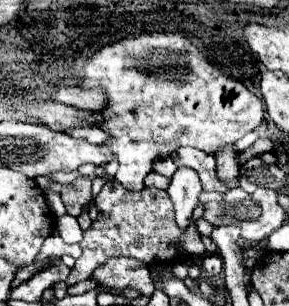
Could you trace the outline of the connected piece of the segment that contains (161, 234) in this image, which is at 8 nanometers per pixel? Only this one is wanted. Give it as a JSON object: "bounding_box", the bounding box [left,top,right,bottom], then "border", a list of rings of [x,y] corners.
{"bounding_box":[68,179,206,287],"border":[[[110,179],[100,195],[96,195],[96,209],[98,219],[88,231],[84,231],[84,239],[80,241],[82,257],[76,259],[76,265],[68,275],[68,287],[88,279],[92,271],[110,257],[134,257],[146,261],[148,265],[174,265],[178,263],[180,255],[202,257],[206,251],[194,221],[186,231],[174,223],[174,205],[168,193],[162,189],[144,187],[142,191],[134,193],[124,189],[116,179]]]}

